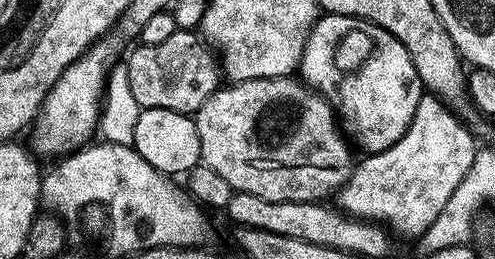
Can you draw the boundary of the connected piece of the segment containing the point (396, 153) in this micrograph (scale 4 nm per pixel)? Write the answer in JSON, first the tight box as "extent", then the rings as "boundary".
{"extent":[338,94,477,241],"boundary":[[[421,94],[418,109],[403,137],[390,149],[365,154],[364,160],[361,163],[359,160],[353,166],[350,177],[338,192],[339,210],[354,219],[367,219],[369,223],[379,223],[397,236],[405,235],[410,241],[416,241],[430,229],[435,218],[442,213],[446,201],[453,196],[454,189],[461,184],[466,171],[473,164],[477,150],[477,140],[468,124],[455,111],[447,107],[436,95]]]}

